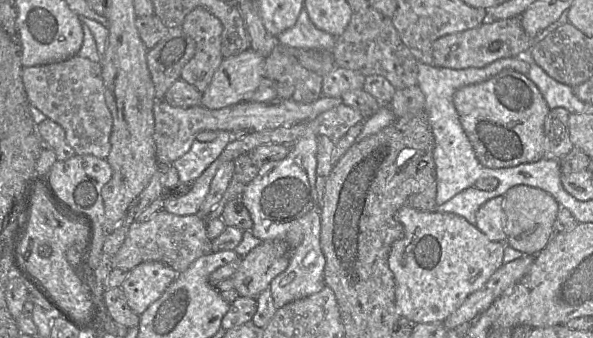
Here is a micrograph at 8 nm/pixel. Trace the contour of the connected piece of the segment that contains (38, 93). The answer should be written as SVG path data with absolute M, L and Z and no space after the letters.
M78 55L68 59L42 65L23 67L22 79L30 102L50 118L63 127L69 145L77 155L93 155L106 159L110 149L110 136L113 118L105 100L105 88L102 78L102 65L92 62Z

